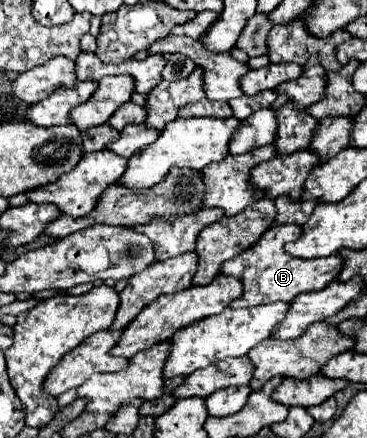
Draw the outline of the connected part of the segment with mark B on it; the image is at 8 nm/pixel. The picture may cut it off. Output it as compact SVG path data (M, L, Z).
M274 224L260 236L256 244L252 244L248 250L238 254L238 258L232 258L220 266L218 274L236 276L242 280L242 286L244 286L242 296L234 300L230 308L252 308L252 306L270 304L270 302L292 302L298 294L322 290L332 280L336 280L336 276L340 274L344 266L344 260L338 258L336 254L326 258L304 260L284 252L284 244L294 242L300 236L302 236L302 228L298 224Z

